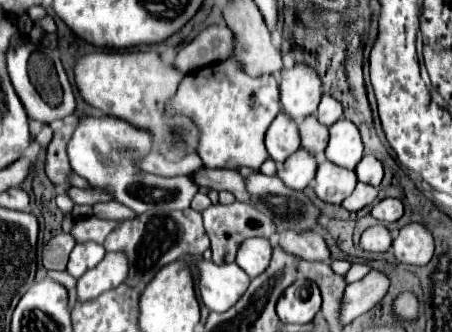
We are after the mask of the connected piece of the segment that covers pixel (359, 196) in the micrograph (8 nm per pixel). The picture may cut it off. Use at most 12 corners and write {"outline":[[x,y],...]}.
{"outline":[[357,183],[341,205],[349,211],[371,205],[377,187]]}

